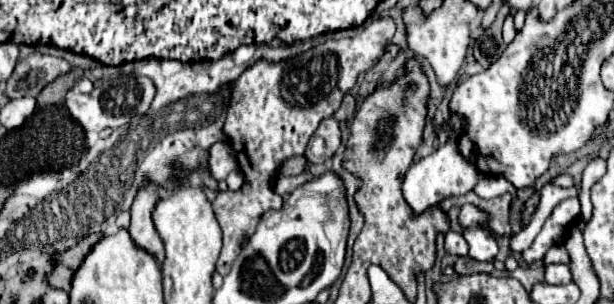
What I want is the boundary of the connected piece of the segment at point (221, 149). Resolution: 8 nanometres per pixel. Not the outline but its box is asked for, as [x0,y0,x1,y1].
[209,141,239,177]

